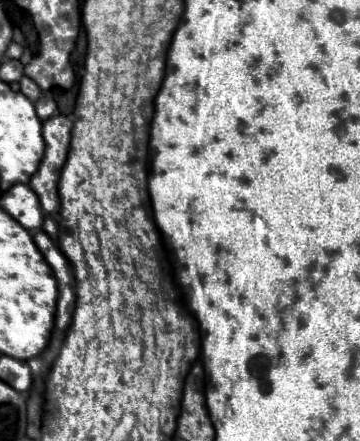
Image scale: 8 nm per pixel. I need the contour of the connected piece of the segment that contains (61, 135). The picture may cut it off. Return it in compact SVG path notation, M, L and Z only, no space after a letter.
M53 115L43 121L43 139L45 139L45 157L31 177L29 187L39 195L41 205L47 213L55 213L59 209L59 175L65 165L69 153L69 135L73 121L65 115Z

